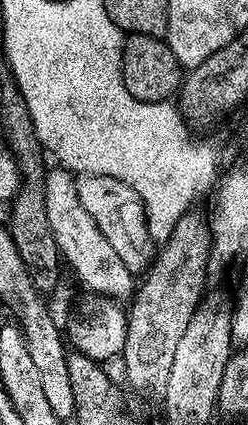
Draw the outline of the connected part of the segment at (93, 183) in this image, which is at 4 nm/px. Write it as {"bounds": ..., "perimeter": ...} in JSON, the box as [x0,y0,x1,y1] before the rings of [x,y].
{"bounds":[75,174,153,276],"perimeter":[[[80,174],[75,180],[75,188],[81,205],[85,205],[85,213],[89,213],[97,229],[105,233],[105,241],[113,245],[125,269],[129,269],[133,276],[142,276],[153,262],[153,240],[147,232],[147,216],[143,212],[143,202],[137,197],[137,193],[129,185],[108,175]]]}

